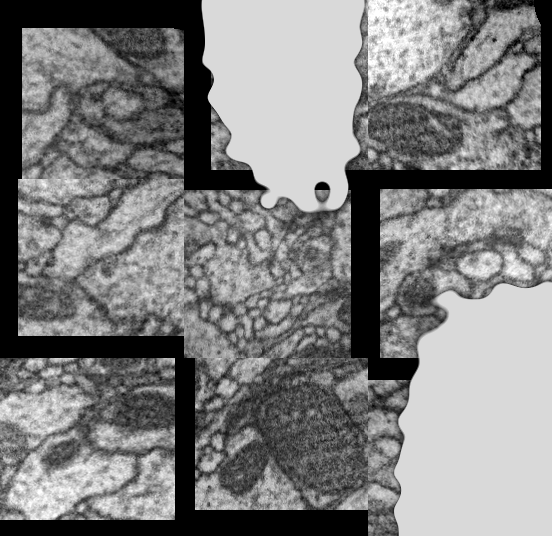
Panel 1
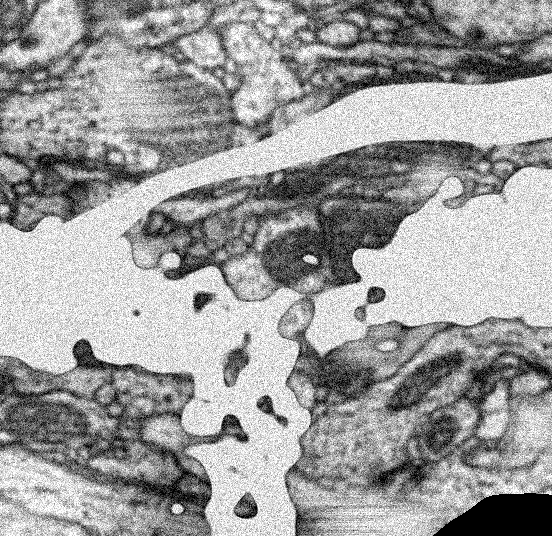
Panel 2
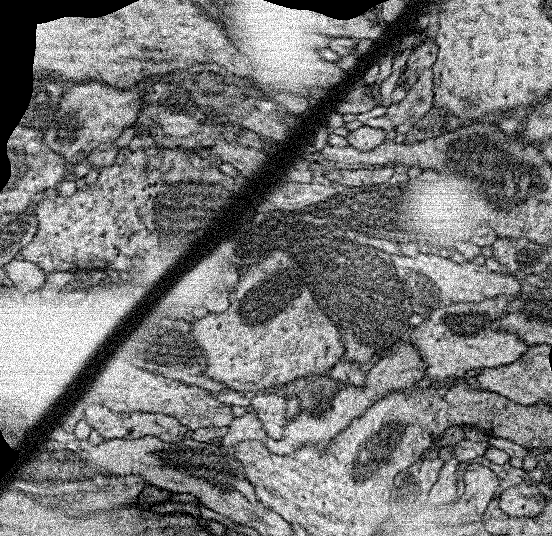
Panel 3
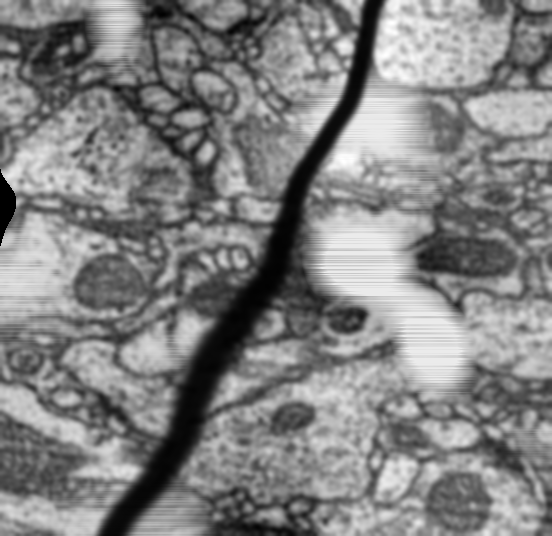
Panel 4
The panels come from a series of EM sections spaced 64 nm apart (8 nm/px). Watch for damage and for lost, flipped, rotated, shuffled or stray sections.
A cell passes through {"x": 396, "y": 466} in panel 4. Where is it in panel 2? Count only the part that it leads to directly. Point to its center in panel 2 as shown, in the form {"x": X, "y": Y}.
{"x": 495, "y": 412}

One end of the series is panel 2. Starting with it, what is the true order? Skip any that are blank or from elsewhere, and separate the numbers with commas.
2, 3, 1, 4

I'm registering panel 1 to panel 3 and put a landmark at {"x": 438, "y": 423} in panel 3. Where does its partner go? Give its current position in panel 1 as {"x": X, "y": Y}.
{"x": 458, "y": 235}

